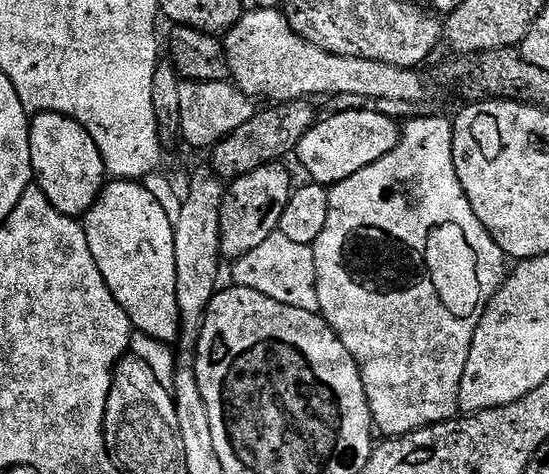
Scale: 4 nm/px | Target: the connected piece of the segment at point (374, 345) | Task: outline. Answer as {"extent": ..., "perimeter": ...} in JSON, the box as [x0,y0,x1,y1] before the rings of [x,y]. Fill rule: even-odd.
{"extent":[312,116,508,438],"perimeter":[[[418,116],[407,124],[403,123],[400,132],[398,145],[388,154],[384,154],[380,162],[372,162],[372,166],[364,166],[364,170],[352,174],[352,178],[344,178],[329,189],[328,222],[324,222],[324,230],[320,230],[320,238],[316,238],[312,246],[316,260],[318,312],[340,338],[340,342],[344,342],[344,346],[358,364],[373,427],[377,431],[379,428],[383,432],[381,435],[386,438],[406,436],[410,432],[427,428],[430,424],[442,424],[459,415],[460,382],[464,378],[464,366],[468,366],[468,354],[472,346],[472,338],[476,334],[476,326],[480,326],[480,318],[488,302],[497,294],[498,287],[508,275],[506,253],[491,238],[490,232],[482,225],[480,218],[476,218],[460,186],[460,178],[456,174],[454,165],[453,123],[442,116]]]}

